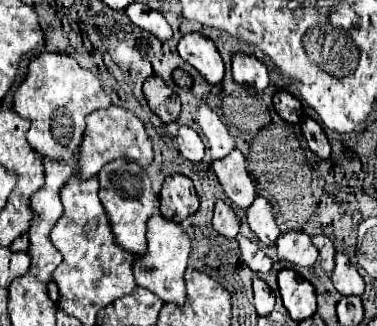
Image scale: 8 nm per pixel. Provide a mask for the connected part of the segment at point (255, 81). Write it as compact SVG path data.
M233 54L231 58L231 74L237 84L247 84L257 90L265 90L269 86L267 68L255 58L247 54Z

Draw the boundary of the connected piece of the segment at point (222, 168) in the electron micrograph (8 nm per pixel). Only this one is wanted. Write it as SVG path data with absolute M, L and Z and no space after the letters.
M235 148L225 158L215 160L213 170L229 200L239 208L249 208L255 198L255 184L247 172L245 156Z

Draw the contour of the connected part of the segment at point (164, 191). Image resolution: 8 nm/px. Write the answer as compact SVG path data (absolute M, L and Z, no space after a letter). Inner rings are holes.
M169 176L161 188L161 214L173 222L181 222L195 214L199 208L199 196L195 186L185 176Z

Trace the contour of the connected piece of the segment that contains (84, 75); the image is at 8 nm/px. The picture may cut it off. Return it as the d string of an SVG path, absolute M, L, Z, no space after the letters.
M43 52L31 60L27 78L15 92L13 108L21 118L31 120L27 132L29 144L39 156L63 160L65 164L79 166L79 146L85 132L85 116L97 108L109 108L111 100L105 94L99 78L83 70L71 56Z

